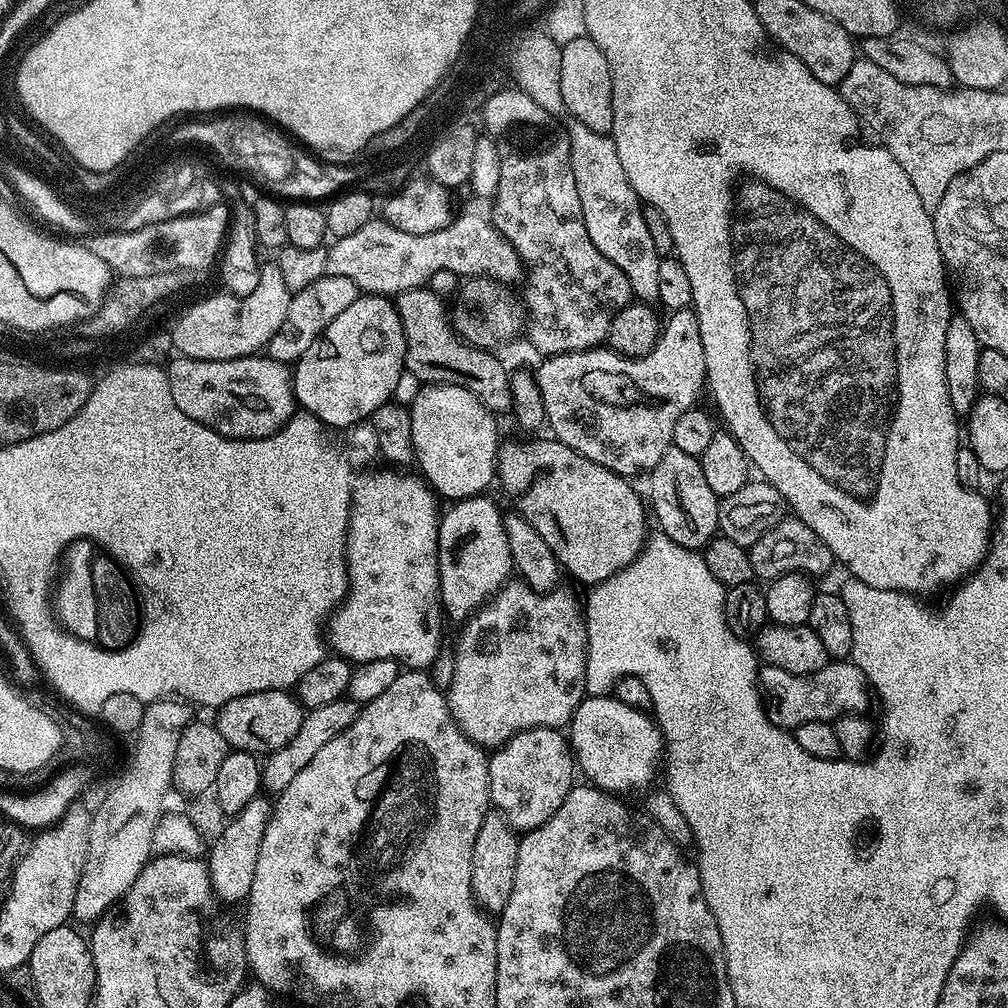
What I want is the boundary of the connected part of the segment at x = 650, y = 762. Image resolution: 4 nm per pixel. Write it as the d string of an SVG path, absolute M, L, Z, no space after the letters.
M615 695L589 696L576 708L570 721L570 747L574 753L575 763L589 776L591 783L605 792L625 794L631 788L640 788L652 780L652 771L657 771L658 761L662 756L662 737L660 729L653 717L646 712L639 712L626 702L618 702Z

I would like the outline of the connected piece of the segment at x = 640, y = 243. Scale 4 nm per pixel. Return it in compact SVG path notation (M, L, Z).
M569 119L566 124L568 141L570 142L570 166L574 170L574 182L578 186L578 198L582 202L582 214L586 222L586 234L622 274L632 287L633 297L640 302L658 301L658 266L662 259L662 253L654 246L654 241L650 239L650 230L646 230L646 218L640 195L630 186L626 178L626 170L622 170L622 161L618 158L618 150L611 135L600 135L590 130L589 126L584 126L582 122Z

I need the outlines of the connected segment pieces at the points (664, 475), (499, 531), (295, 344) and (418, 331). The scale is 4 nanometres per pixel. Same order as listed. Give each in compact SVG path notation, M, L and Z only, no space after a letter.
M668 448L666 454L658 458L658 466L654 466L651 472L647 473L646 480L650 512L651 515L652 512L656 515L656 520L660 523L659 531L663 535L678 542L678 546L693 550L703 549L705 544L712 541L720 526L718 510L721 497L716 496L714 490L710 490L697 457L685 454L677 448Z
M487 495L458 500L449 512L440 517L438 530L438 574L440 575L440 602L444 611L457 622L463 622L509 583L514 567L506 530L503 529L501 510L496 509Z
M327 274L312 285L306 286L305 290L293 293L283 327L271 337L266 346L267 355L287 364L295 363L314 341L320 339L326 326L334 318L338 318L347 307L352 306L359 295L357 284L350 278Z
M425 286L399 293L395 297L394 303L400 315L402 330L406 338L404 366L409 373L413 372L418 379L424 380L420 382L425 385L453 384L454 386L462 386L466 390L470 390L470 394L474 394L474 398L478 398L478 402L486 405L489 412L493 414L501 414L500 412L509 411L512 408L512 391L508 388L509 369L504 369L503 362L489 349L476 348L473 344L467 344L465 340L460 339L460 335L457 334L451 319L449 319L449 309L447 307L444 309L445 301L441 297Z

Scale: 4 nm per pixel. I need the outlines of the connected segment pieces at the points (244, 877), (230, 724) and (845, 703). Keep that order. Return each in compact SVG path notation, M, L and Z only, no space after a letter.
M257 798L249 802L237 816L227 821L228 825L216 836L216 841L211 841L206 852L206 863L208 865L208 877L212 883L212 895L217 901L224 904L236 904L247 901L250 894L250 886L254 886L254 870L258 867L258 850L262 850L262 834L266 834L268 819L272 816L272 804Z
M266 690L226 702L218 712L218 727L222 738L226 738L229 749L253 754L271 754L286 746L286 742L290 742L290 738L298 734L304 721L304 713L305 709L291 691Z
M829 662L822 670L818 670L814 674L806 674L805 676L790 674L781 668L764 666L759 669L758 684L766 697L766 704L770 709L772 719L781 728L789 730L802 726L802 722L818 722L819 720L835 722L839 716L867 713L869 711L867 709L868 703L874 700L868 678L862 674L862 670L858 665L851 662Z

